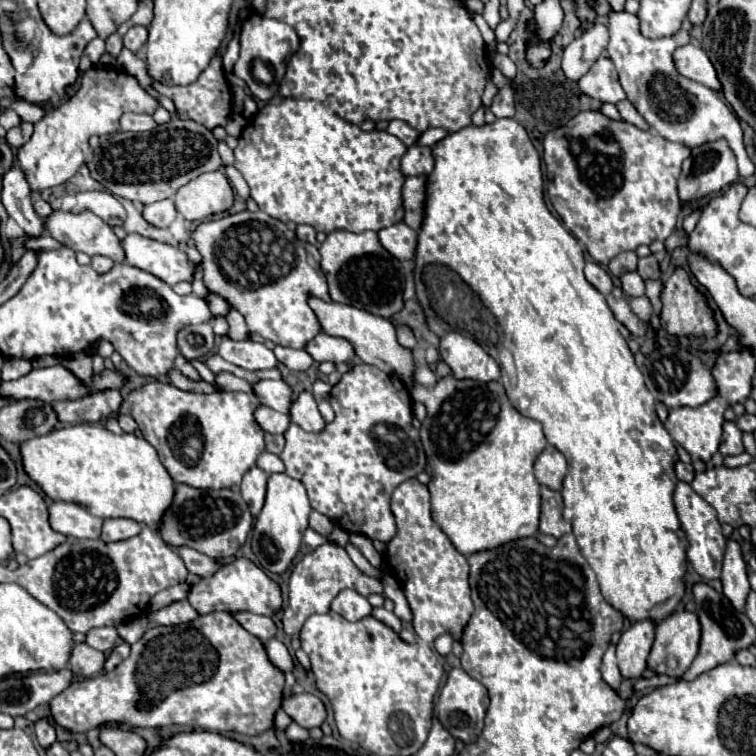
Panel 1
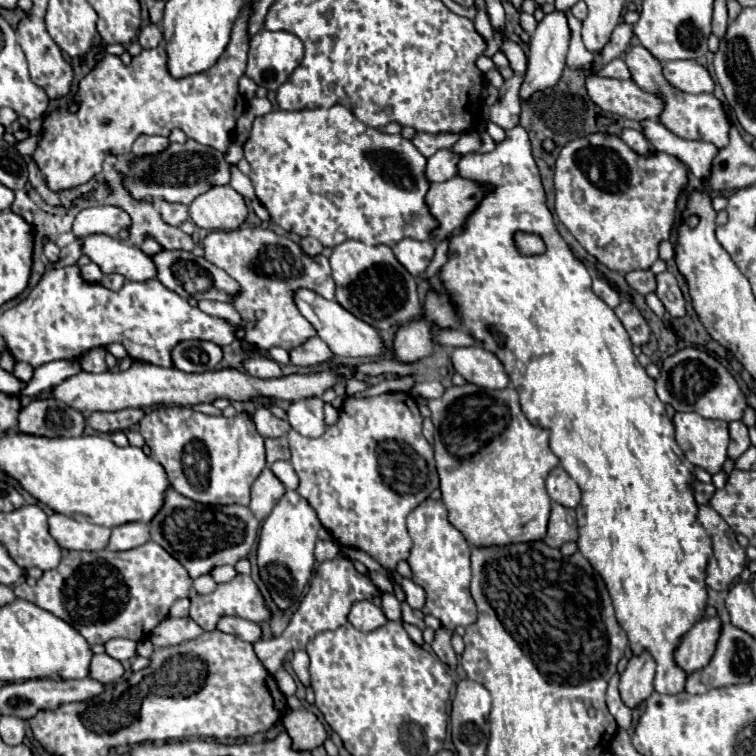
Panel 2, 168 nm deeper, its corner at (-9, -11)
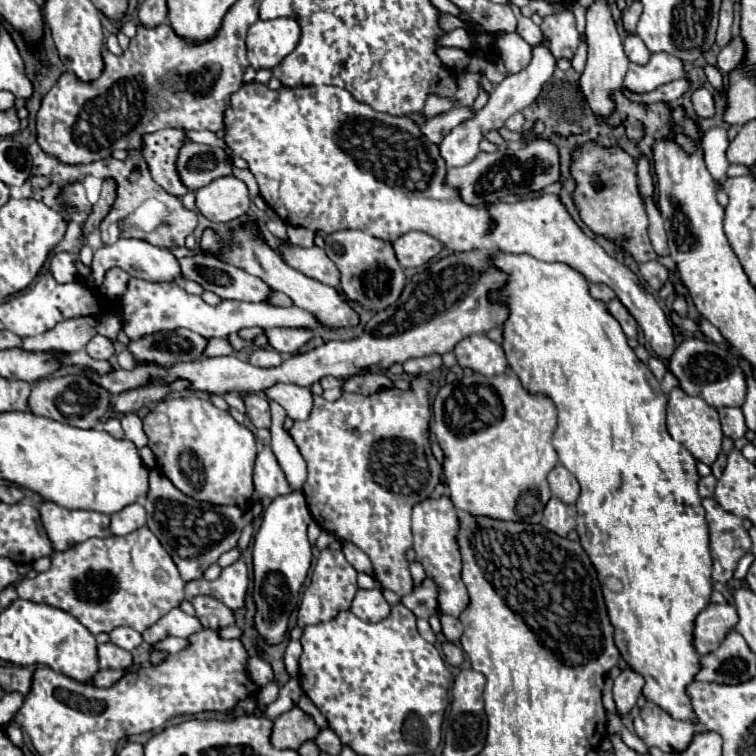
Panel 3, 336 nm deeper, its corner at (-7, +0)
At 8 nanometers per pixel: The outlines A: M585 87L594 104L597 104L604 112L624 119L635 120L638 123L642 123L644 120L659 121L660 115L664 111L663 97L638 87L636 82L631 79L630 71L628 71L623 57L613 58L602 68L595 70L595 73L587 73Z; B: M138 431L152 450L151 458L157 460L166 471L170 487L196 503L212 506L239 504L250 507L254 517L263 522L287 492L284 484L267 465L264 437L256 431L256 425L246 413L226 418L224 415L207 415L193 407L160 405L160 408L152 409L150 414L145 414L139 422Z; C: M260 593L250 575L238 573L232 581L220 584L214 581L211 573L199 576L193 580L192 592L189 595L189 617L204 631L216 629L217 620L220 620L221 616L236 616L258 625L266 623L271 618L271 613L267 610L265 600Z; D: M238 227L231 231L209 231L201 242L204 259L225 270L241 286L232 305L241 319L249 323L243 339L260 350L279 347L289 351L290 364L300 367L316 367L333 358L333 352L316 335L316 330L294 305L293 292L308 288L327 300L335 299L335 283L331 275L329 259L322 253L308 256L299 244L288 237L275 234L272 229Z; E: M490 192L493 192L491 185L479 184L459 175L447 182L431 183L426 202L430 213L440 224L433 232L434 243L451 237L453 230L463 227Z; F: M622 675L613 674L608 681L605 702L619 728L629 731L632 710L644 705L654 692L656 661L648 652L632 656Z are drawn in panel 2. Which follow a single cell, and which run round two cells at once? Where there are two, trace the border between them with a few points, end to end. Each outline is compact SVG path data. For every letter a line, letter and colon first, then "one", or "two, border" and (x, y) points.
A: two, border (594, 73), (618, 79), (630, 79)
B: two, border (267, 465), (251, 483), (249, 506)
C: two, border (217, 584), (210, 593), (192, 592)
D: two, border (315, 335), (308, 337), (288, 350)
E: one
F: two, border (619, 675), (618, 691), (620, 698), (632, 709)

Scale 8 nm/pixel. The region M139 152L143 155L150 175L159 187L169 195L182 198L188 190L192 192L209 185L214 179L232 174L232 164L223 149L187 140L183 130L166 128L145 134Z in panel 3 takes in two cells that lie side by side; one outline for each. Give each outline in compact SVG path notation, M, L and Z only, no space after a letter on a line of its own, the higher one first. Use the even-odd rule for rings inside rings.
M166 128L145 134L139 150L154 182L176 198L184 197L189 190L180 182L175 164L180 146L186 140L183 130Z
M190 140L180 146L175 164L180 182L192 192L232 174L232 164L223 149Z

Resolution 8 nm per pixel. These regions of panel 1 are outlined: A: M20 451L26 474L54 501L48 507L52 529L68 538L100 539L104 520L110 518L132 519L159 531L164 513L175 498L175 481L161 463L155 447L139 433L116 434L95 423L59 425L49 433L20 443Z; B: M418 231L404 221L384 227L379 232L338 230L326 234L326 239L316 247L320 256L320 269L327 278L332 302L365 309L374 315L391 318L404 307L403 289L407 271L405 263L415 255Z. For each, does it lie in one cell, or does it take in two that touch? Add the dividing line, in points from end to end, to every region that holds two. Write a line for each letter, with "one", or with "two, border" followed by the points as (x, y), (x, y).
A: two, border (54, 502), (58, 499), (76, 502), (103, 520)
B: two, border (378, 232), (379, 242), (403, 264)

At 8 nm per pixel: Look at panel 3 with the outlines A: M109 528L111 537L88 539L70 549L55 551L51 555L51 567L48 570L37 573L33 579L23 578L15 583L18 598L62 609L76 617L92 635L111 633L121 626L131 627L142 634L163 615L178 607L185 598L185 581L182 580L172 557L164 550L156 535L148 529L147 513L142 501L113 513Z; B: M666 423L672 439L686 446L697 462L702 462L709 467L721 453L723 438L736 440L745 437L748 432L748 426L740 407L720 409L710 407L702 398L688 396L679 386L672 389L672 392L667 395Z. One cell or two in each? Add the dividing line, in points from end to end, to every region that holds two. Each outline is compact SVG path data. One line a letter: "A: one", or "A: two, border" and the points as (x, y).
A: two, border (146, 526), (141, 526), (123, 535), (111, 535)
B: two, border (717, 409), (721, 430), (725, 436)

